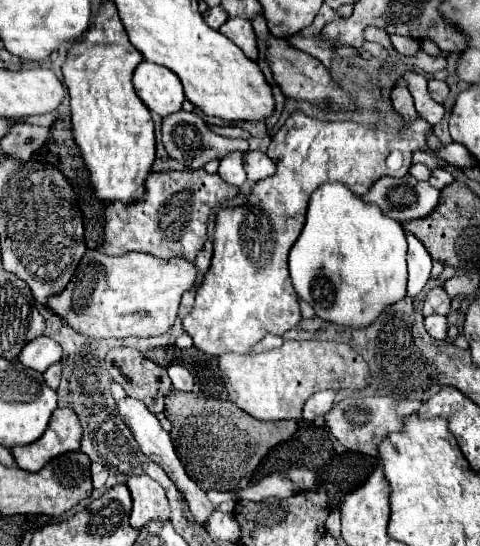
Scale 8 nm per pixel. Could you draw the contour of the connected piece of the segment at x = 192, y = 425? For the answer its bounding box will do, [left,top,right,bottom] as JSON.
[164,390,296,492]

